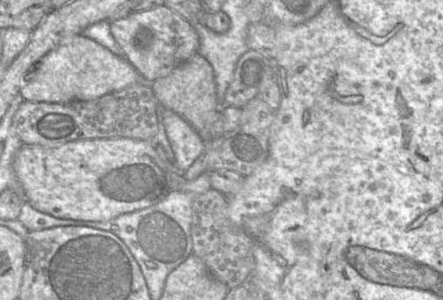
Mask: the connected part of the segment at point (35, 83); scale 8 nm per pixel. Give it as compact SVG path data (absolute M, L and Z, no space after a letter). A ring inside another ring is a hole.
M75 35L48 52L26 75L20 95L32 102L64 103L76 100L91 101L133 84L148 85L133 65L93 39Z

